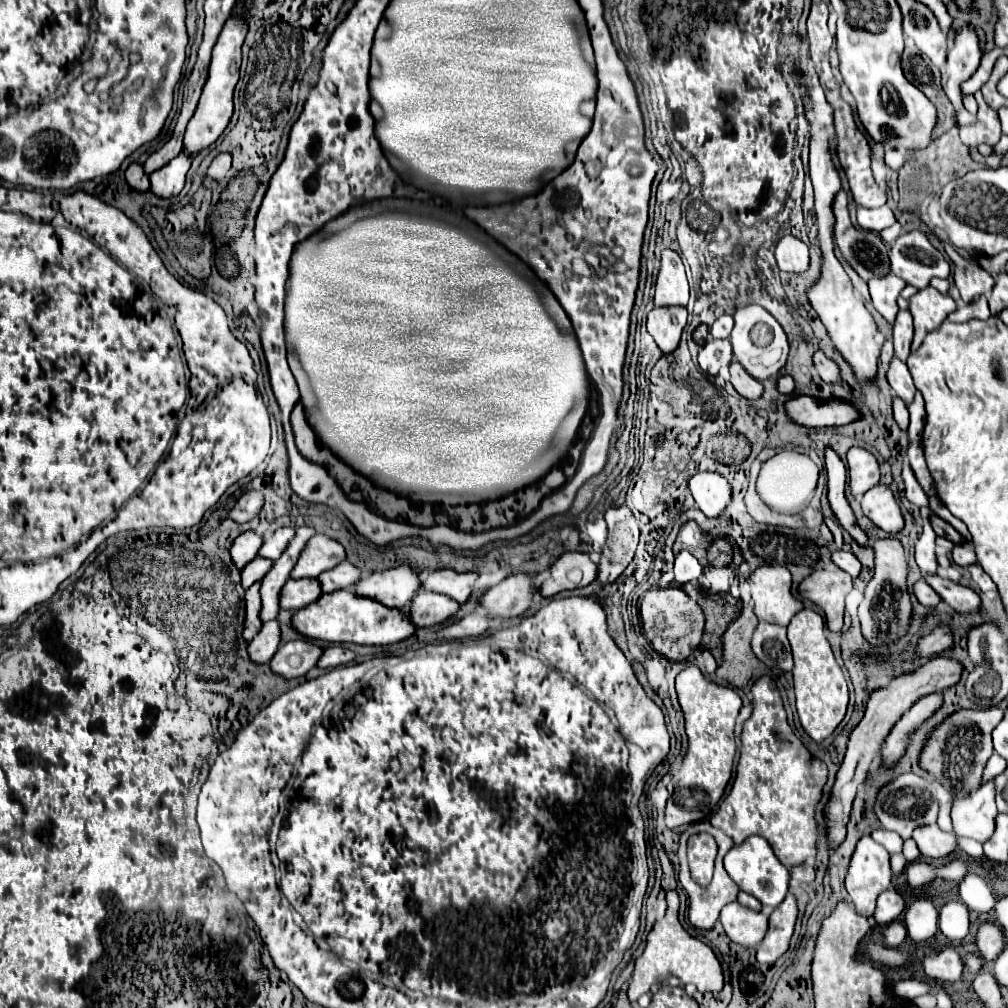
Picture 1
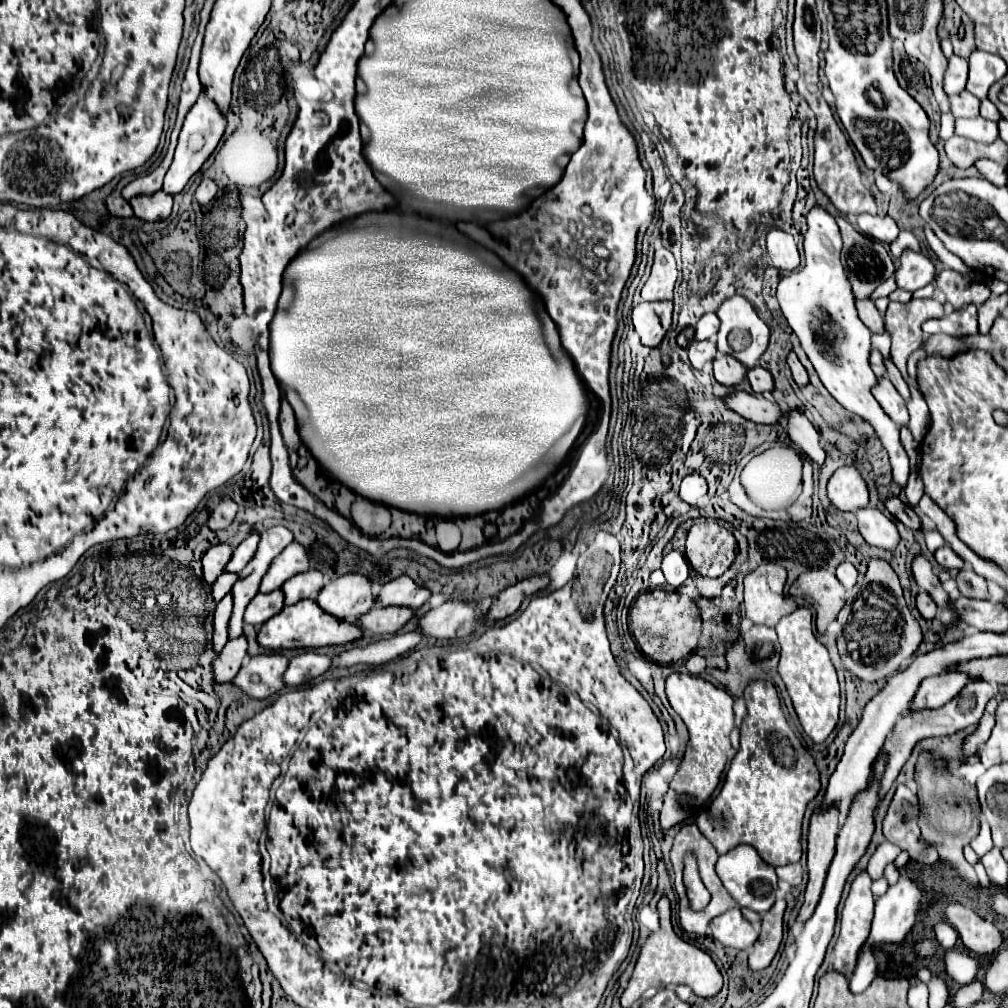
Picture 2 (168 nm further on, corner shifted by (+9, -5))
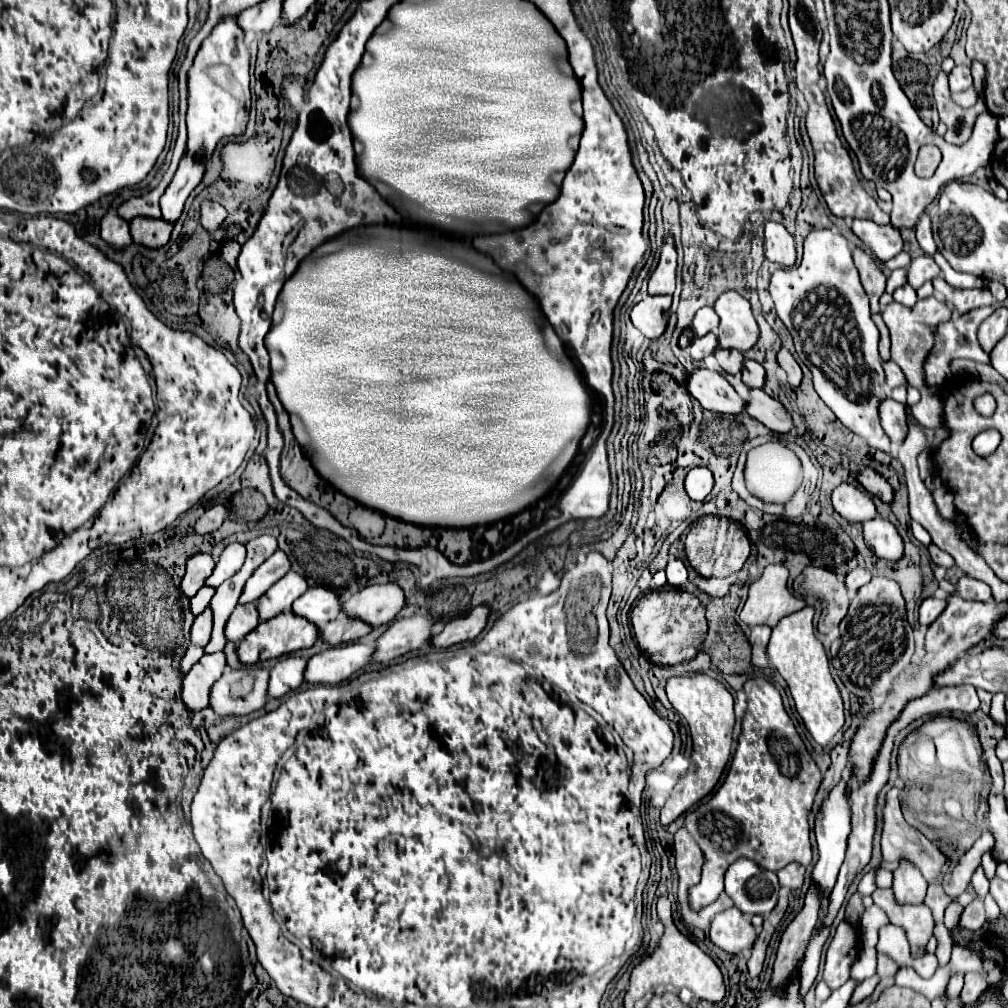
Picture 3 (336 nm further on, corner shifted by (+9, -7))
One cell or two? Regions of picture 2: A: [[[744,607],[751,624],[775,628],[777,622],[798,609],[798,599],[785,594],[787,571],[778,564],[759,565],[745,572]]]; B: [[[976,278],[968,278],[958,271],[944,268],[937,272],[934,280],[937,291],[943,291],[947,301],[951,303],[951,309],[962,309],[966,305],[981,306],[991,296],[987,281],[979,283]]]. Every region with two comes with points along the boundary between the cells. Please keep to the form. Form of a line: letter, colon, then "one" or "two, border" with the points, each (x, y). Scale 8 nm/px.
A: one
B: one

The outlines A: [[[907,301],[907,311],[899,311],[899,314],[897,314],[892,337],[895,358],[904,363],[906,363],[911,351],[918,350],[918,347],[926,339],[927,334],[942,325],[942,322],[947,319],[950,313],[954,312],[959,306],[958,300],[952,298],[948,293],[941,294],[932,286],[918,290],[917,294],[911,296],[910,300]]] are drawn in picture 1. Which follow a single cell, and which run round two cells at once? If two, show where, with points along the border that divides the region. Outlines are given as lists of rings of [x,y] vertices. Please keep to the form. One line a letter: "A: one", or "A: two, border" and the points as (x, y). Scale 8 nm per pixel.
A: two, border (908, 310), (912, 318), (913, 327), (910, 342), (911, 350)

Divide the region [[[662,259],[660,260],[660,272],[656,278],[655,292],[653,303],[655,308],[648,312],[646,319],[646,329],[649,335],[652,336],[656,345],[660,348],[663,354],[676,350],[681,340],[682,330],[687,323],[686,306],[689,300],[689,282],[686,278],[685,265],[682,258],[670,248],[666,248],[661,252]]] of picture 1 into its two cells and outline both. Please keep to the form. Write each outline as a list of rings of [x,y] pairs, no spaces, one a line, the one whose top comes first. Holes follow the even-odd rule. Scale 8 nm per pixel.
[[[670,248],[661,252],[660,272],[656,278],[653,303],[661,306],[687,306],[689,300],[689,282],[686,278],[682,258]]]
[[[661,306],[648,312],[646,329],[663,354],[676,350],[687,323],[685,306]]]

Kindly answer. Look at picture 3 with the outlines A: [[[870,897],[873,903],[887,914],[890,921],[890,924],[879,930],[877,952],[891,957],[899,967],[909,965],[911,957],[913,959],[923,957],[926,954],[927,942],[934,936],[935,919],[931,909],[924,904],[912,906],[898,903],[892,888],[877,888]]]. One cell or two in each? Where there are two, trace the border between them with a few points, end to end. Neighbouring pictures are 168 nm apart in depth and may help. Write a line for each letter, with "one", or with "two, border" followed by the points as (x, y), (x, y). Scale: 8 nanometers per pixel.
A: two, border (890, 924), (895, 924), (904, 931), (909, 943), (909, 953), (912, 956)

